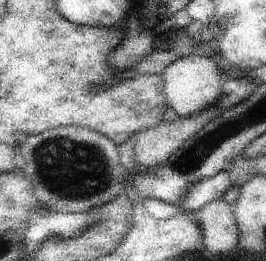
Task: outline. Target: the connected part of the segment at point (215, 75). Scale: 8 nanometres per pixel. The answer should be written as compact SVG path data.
M194 52L174 60L163 72L164 92L168 107L172 108L178 116L188 118L192 114L200 114L202 110L213 109L216 100L222 94L222 86L227 76L216 63L217 56L204 55Z

